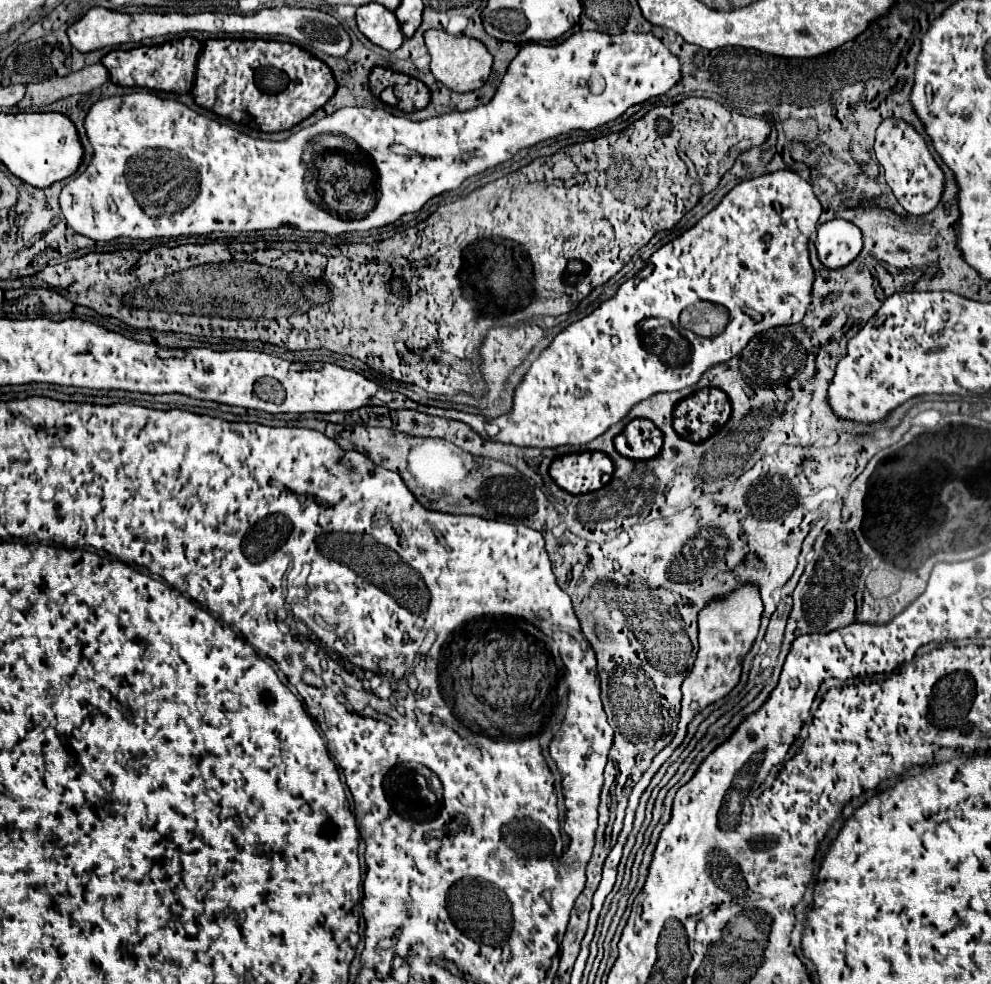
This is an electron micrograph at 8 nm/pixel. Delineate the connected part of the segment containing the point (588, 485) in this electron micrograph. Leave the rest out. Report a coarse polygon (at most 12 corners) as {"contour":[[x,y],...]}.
{"contour":[[571,453],[549,469],[571,495],[603,487],[613,473],[605,453]]}

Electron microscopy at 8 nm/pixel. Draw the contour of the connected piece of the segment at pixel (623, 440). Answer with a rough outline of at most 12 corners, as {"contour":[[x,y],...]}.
{"contour":[[633,419],[615,437],[627,459],[655,459],[663,433],[647,419]]}

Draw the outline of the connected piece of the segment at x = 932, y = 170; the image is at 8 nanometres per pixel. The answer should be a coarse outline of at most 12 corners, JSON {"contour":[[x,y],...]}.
{"contour":[[903,119],[877,129],[875,155],[905,211],[939,205],[945,173]]}

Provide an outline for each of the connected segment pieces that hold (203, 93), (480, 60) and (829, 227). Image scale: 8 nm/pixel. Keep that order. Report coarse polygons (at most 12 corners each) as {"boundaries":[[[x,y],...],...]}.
{"boundaries":[[[209,39],[197,105],[287,131],[337,91],[309,51]],[[427,31],[431,73],[451,91],[483,87],[493,55],[467,35]],[[833,219],[819,225],[815,247],[839,269],[863,249],[861,229]]]}

